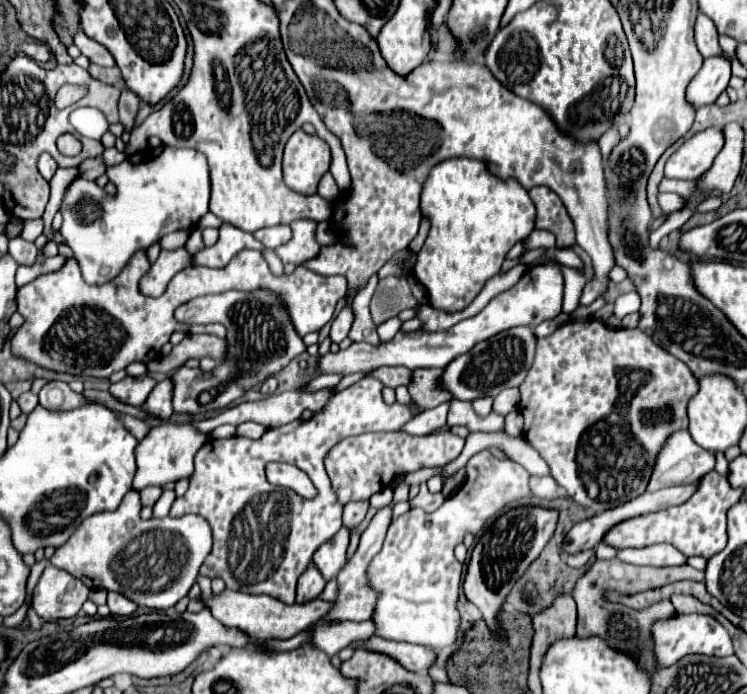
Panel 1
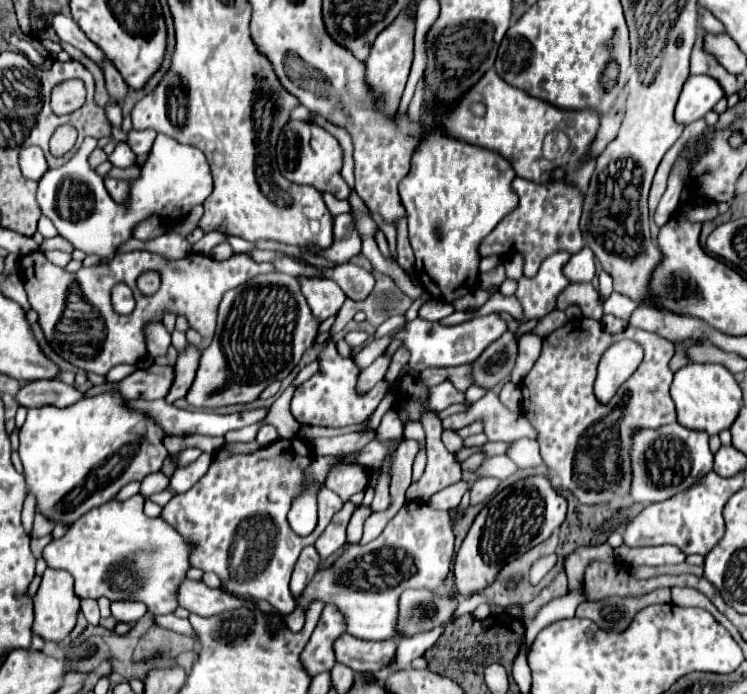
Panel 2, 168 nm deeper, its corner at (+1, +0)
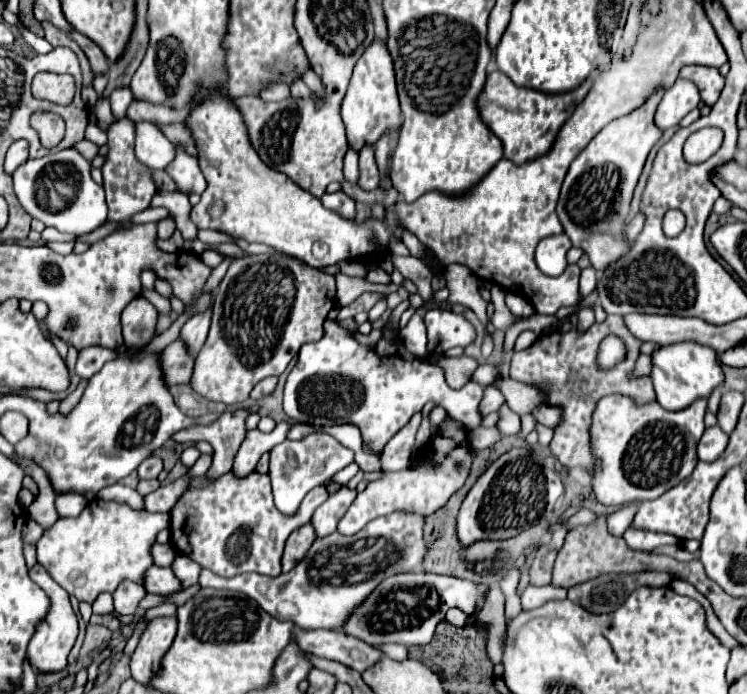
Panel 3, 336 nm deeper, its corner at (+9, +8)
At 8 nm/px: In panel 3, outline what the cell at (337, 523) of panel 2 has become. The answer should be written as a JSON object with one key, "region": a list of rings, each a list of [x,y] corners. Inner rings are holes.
{"region":[[[341,487],[337,493],[329,495],[329,499],[315,511],[311,523],[313,523],[315,533],[317,533],[319,539],[337,531],[337,523],[345,515],[349,505],[353,503],[355,495],[357,495],[357,491]]]}

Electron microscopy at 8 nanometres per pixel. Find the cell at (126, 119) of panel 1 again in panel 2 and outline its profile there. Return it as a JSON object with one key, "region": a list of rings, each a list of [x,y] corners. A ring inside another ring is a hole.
{"region":[[[107,59],[101,61],[101,67],[103,67],[103,75],[105,75],[105,85],[107,85],[107,91],[109,91],[109,97],[111,101],[117,101],[117,103],[123,103],[129,87],[127,83],[123,81],[121,73],[115,69],[115,65]]]}

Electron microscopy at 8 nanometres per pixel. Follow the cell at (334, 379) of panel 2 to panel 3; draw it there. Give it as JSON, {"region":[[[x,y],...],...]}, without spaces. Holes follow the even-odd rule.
{"region":[[[325,321],[325,335],[315,343],[305,343],[299,351],[297,365],[285,383],[283,411],[297,423],[355,423],[361,429],[363,441],[375,451],[381,451],[385,443],[409,423],[411,415],[421,411],[427,403],[441,405],[467,429],[477,429],[481,421],[477,413],[481,397],[483,387],[471,381],[463,389],[451,389],[445,383],[443,371],[411,355],[401,339],[379,339],[375,347],[361,347],[337,321]]]}

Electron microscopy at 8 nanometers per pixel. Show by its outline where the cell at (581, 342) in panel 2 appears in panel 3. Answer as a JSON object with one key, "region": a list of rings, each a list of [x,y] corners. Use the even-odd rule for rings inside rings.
{"region":[[[607,317],[603,323],[593,323],[587,331],[579,329],[553,329],[551,333],[541,335],[529,349],[513,353],[511,359],[511,379],[533,385],[541,391],[545,405],[561,409],[561,421],[553,427],[553,439],[551,439],[551,451],[559,459],[559,463],[567,469],[579,467],[585,473],[593,475],[593,469],[597,469],[597,457],[593,457],[593,445],[589,437],[589,425],[591,425],[591,413],[599,397],[607,393],[621,393],[631,397],[637,405],[647,405],[657,401],[653,393],[653,381],[651,377],[631,377],[631,371],[635,367],[635,361],[641,353],[643,341],[637,341],[629,329],[625,329],[623,317]],[[609,333],[619,335],[625,345],[629,347],[627,359],[617,365],[611,371],[599,371],[593,359],[593,343],[601,343],[601,339]]]}

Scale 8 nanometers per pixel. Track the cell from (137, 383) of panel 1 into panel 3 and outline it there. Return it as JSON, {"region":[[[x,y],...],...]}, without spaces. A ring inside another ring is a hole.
{"region":[[[181,339],[173,341],[159,353],[159,365],[163,371],[165,385],[179,385],[179,383],[189,383],[191,371],[193,371],[193,357],[187,353],[187,347],[183,345]]]}

